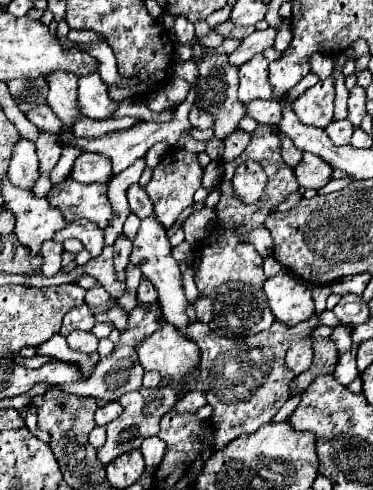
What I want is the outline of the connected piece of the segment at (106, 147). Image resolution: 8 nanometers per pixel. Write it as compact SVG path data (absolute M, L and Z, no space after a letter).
M189 95L189 97L175 109L175 117L173 117L169 123L145 123L145 121L143 121L143 123L137 123L137 125L131 127L131 129L113 131L113 133L107 133L107 135L103 135L103 137L99 137L99 139L77 139L77 137L73 137L73 135L59 133L59 141L61 141L61 145L65 145L65 143L71 141L71 143L79 145L83 151L101 153L101 155L109 157L111 163L113 163L113 175L119 175L119 173L121 173L123 169L127 169L135 159L143 157L153 143L157 143L157 141L167 141L169 145L175 145L175 141L179 139L179 135L187 133L187 131L191 129L189 119L187 119L187 113L189 113L189 109L193 107L193 101L195 101L195 95Z

